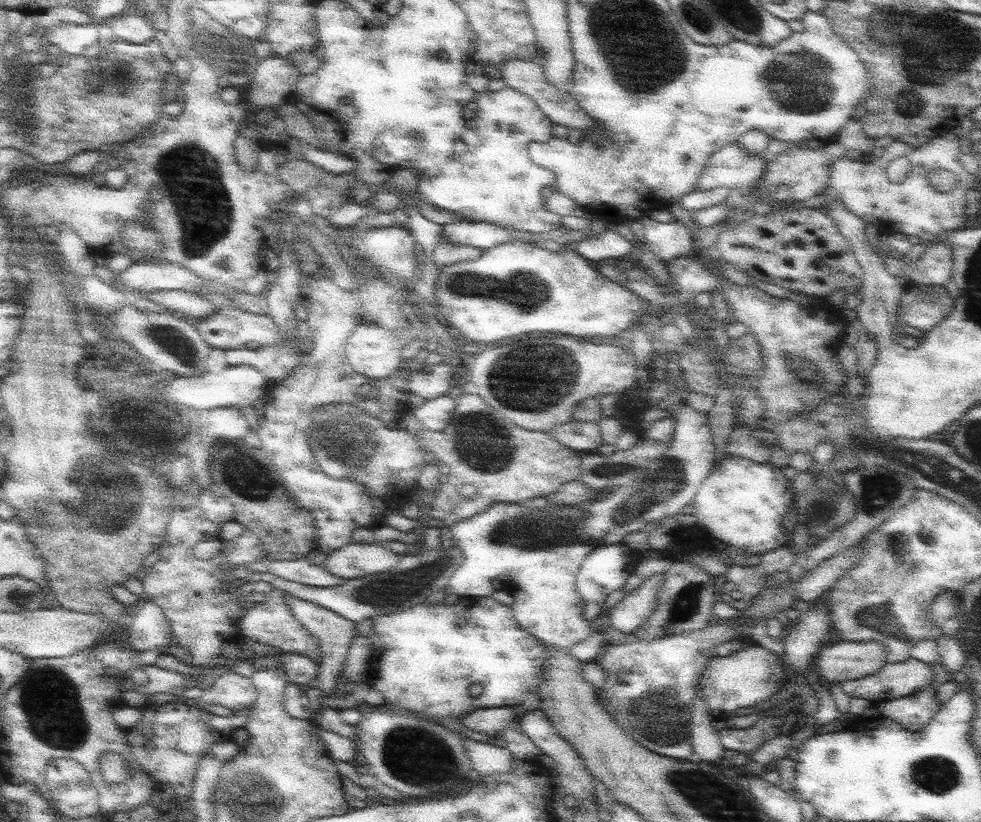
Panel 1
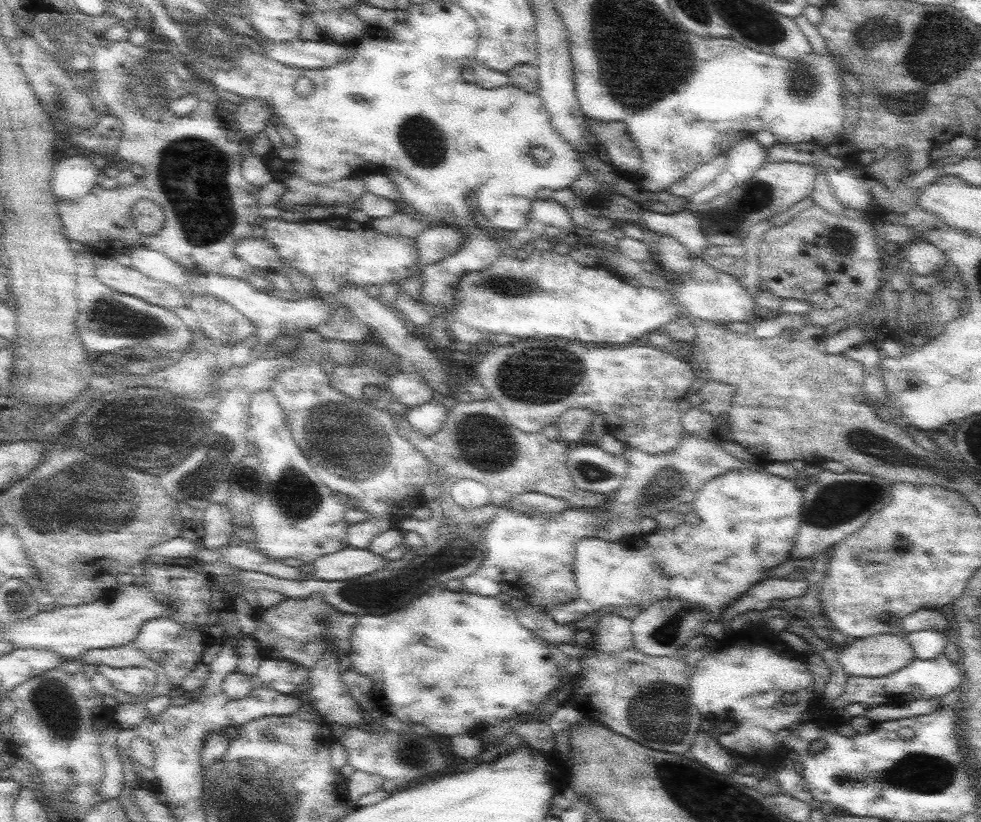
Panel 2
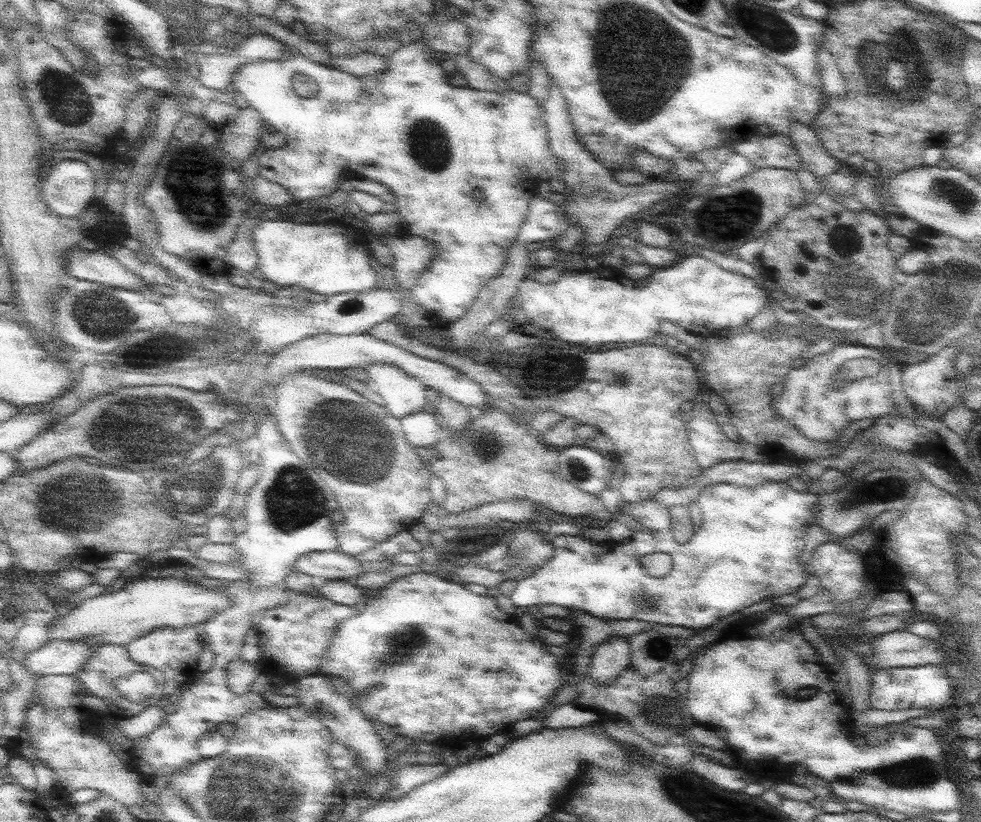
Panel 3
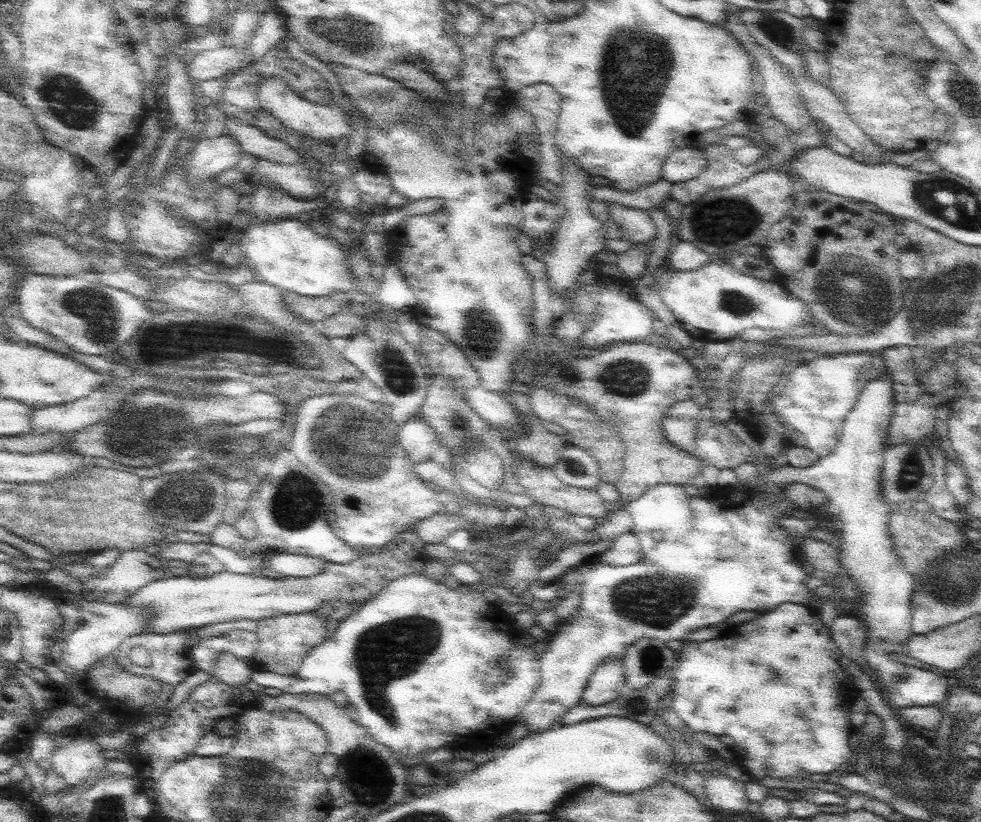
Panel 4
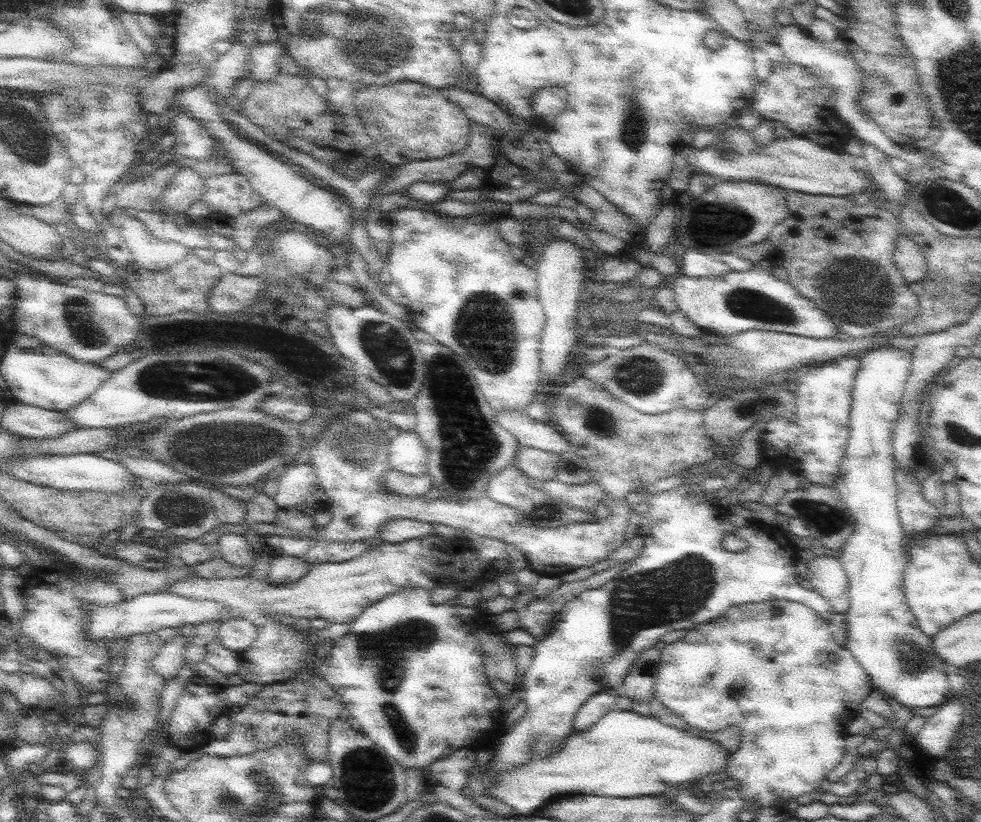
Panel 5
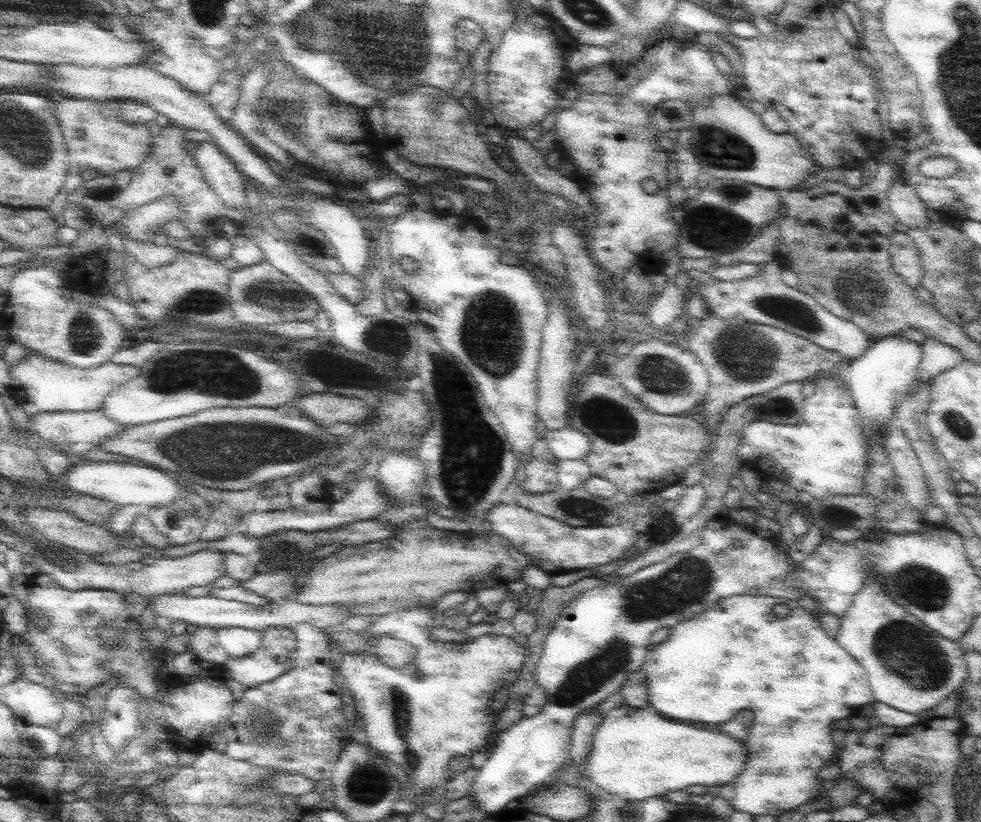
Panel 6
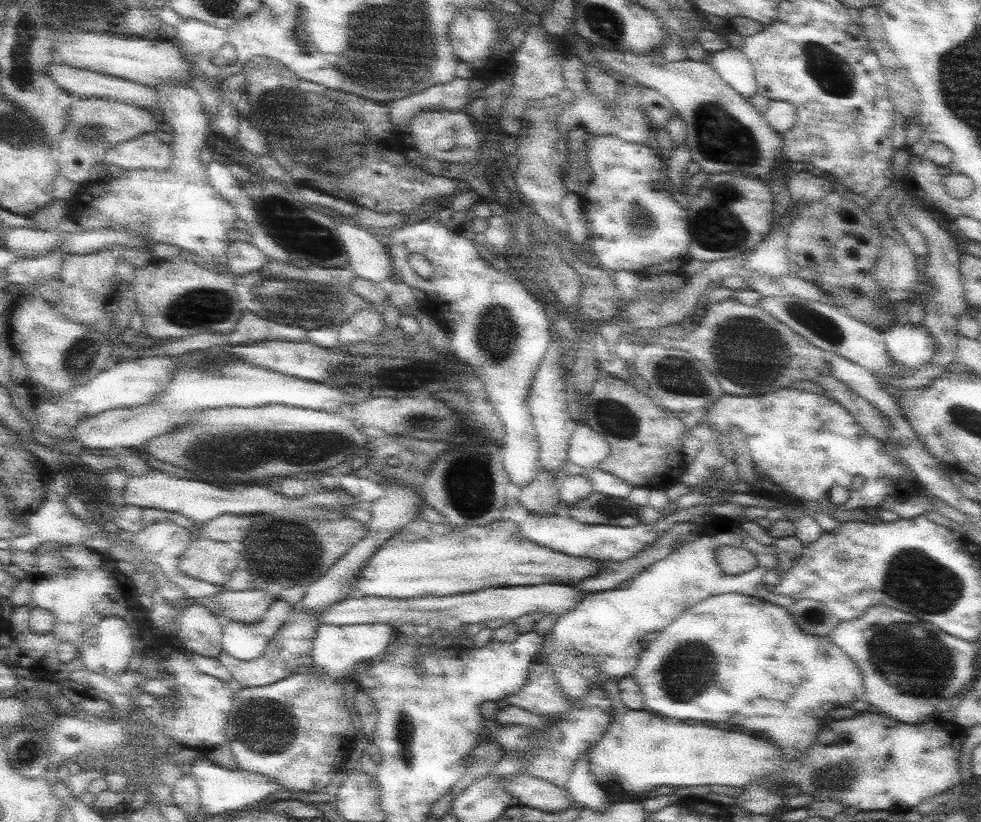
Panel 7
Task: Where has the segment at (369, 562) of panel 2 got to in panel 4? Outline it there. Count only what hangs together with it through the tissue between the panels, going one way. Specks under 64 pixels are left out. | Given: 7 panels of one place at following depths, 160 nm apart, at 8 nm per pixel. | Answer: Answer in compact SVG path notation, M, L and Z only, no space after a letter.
M282 553L271 558L269 568L280 576L300 578L311 577L322 572L328 563L322 557Z

